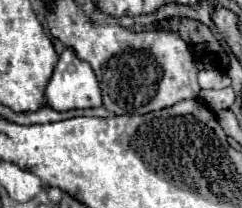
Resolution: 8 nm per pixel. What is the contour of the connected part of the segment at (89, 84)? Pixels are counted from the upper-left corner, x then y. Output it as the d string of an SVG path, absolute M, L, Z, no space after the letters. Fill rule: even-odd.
M64 49L60 55L60 61L46 85L46 105L54 111L70 111L70 109L86 109L86 107L100 107L102 95L98 87L98 79L92 71L92 67L80 59L70 49Z

